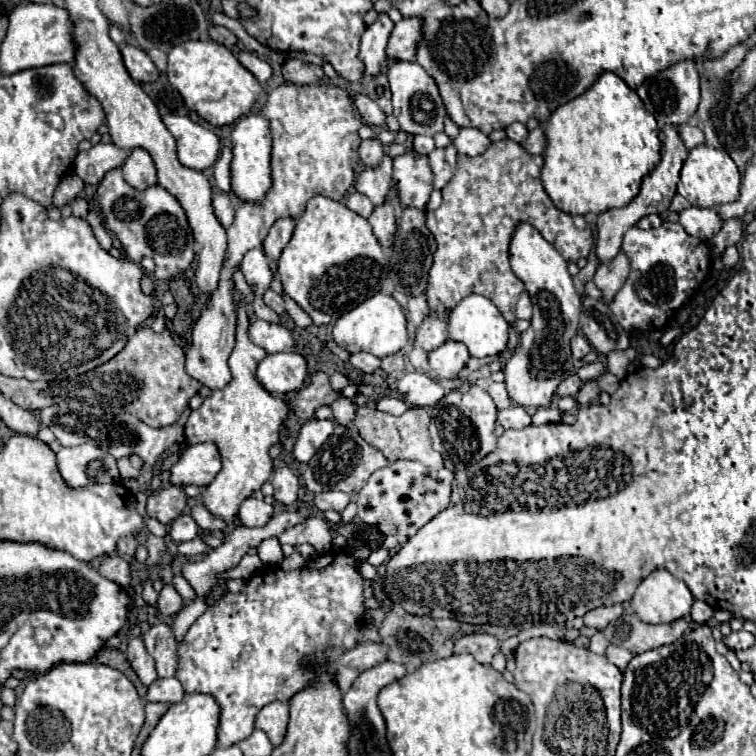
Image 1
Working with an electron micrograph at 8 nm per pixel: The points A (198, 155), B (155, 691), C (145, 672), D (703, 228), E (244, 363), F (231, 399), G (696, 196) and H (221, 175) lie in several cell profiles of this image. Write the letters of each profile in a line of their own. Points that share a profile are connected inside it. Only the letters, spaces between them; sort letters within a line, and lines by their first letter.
A
B
C
D
E F
G
H

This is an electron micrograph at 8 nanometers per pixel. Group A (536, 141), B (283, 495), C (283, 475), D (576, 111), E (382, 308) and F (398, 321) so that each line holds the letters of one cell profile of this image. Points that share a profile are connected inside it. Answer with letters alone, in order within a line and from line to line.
A
B C
D
E F

